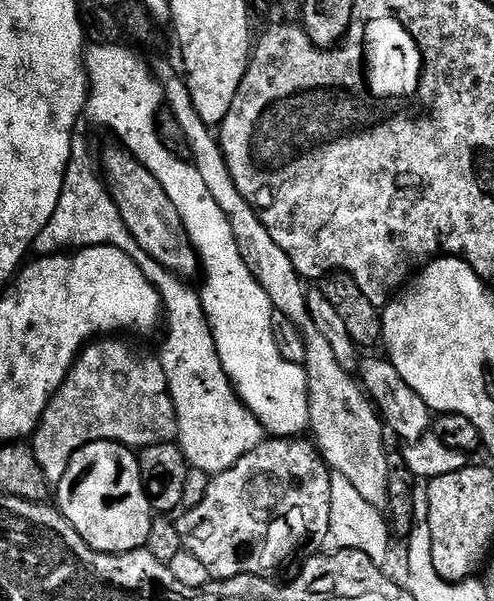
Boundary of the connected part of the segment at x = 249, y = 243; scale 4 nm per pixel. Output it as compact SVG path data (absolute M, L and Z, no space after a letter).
M155 61L152 69L154 77L162 84L165 105L168 110L170 106L171 112L174 113L175 124L182 129L182 134L186 137L192 165L200 172L204 185L208 188L208 192L212 192L216 204L220 204L224 216L228 216L228 222L232 224L232 234L236 236L236 244L240 248L240 254L244 256L244 264L248 264L248 268L254 273L264 292L268 292L275 311L288 316L288 320L292 320L292 324L298 326L298 331L306 341L304 365L310 393L309 433L318 447L318 453L322 455L322 459L334 474L347 478L355 486L356 492L360 492L360 496L364 496L368 504L372 504L380 511L384 505L390 504L388 496L390 469L386 455L384 423L366 391L355 379L354 382L350 379L353 378L351 371L340 368L340 360L336 360L328 340L324 340L320 328L316 328L308 312L307 287L304 285L303 278L296 272L292 260L288 260L288 252L284 252L284 248L280 248L280 244L272 240L268 228L264 228L252 204L248 204L248 200L240 196L240 188L236 188L236 180L232 180L232 172L226 163L221 141L216 137L215 131L207 126L204 120L200 120L200 112L196 112L196 104L192 104L186 79L180 73L179 67L175 66L170 62Z

